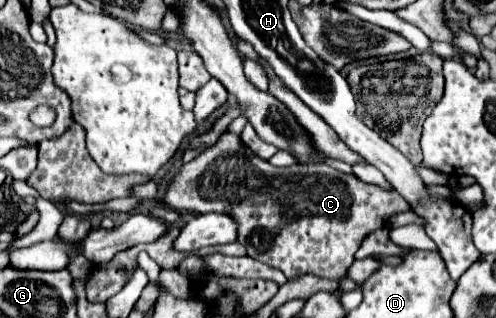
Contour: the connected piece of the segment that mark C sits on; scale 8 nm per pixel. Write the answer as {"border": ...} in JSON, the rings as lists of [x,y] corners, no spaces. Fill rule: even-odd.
{"border":[[[233,133],[223,135],[213,147],[203,151],[201,157],[179,169],[165,193],[165,203],[175,209],[189,209],[197,213],[227,213],[239,225],[237,241],[247,249],[247,255],[255,261],[281,269],[287,279],[295,277],[297,273],[315,273],[327,279],[343,277],[353,261],[353,253],[361,247],[363,237],[383,227],[383,219],[387,225],[389,215],[407,211],[407,201],[403,201],[399,193],[369,185],[359,177],[345,175],[329,165],[273,167],[253,155],[239,141],[239,135]],[[237,203],[251,203],[257,205],[257,209],[229,209]]]}

